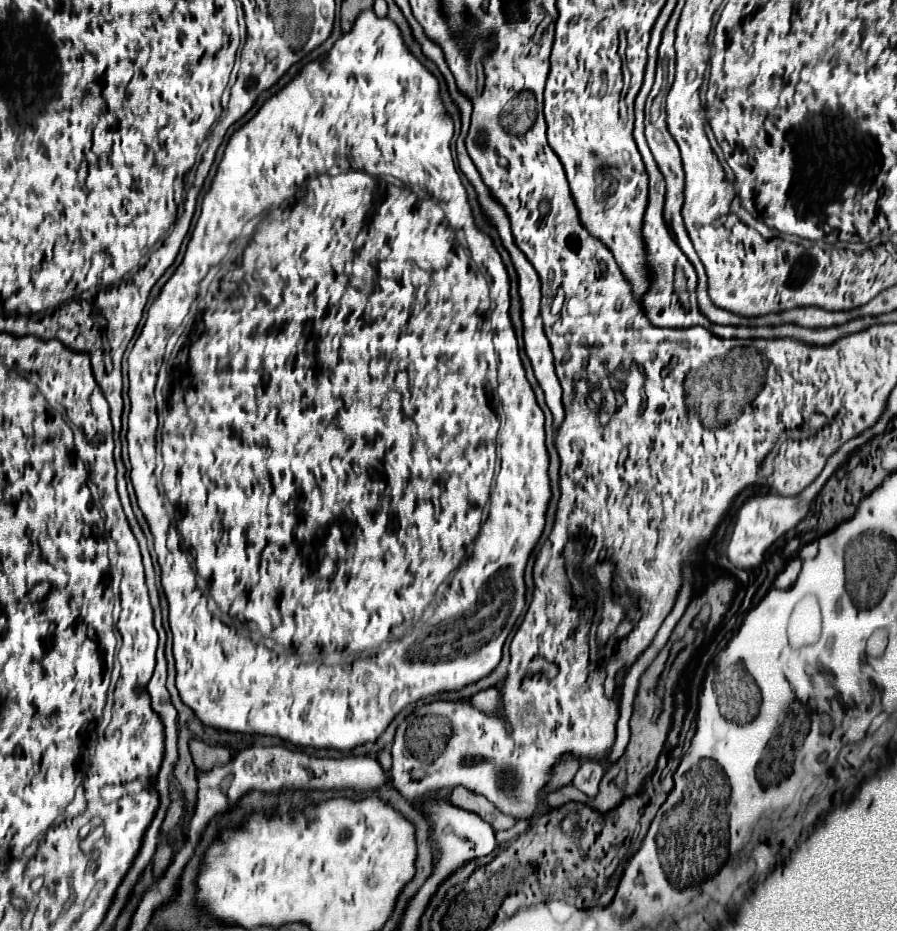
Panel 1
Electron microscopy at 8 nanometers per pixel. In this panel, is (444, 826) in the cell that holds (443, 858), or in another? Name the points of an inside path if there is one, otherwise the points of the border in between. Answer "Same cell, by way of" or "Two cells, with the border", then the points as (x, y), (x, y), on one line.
Same cell, by way of (445, 841)

